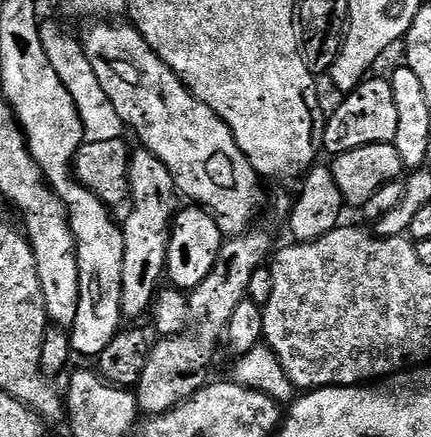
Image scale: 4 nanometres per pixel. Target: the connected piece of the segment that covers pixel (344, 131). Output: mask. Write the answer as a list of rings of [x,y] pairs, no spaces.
[[[366,78],[354,92],[348,93],[345,100],[334,112],[328,113],[325,121],[325,147],[330,157],[336,158],[359,146],[391,144],[395,138],[395,129],[399,123],[399,113],[395,106],[395,94],[391,91],[388,79],[373,80]]]

